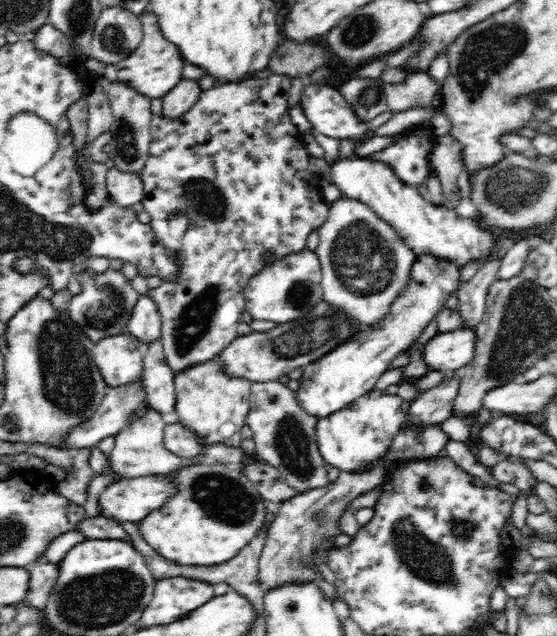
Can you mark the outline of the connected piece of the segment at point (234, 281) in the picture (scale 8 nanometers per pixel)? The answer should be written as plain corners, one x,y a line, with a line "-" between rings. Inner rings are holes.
286,75
266,76
265,78
248,79
240,84
217,85
212,89
202,90
198,99
190,109
180,117
170,121
165,117
153,115
151,121
151,139
149,146
149,157
140,171
139,178
143,183
142,207
150,217
149,226
154,230
155,237
167,249
168,256
175,260
175,275
161,278
160,287
148,290
148,296
154,298
158,311
160,312
162,347
167,364
175,374
180,374
190,367
202,365
222,351
236,336
236,328
240,323
240,315
246,310
243,291
249,283
249,279
256,275
264,266
266,261
264,255
270,251
275,257
296,253
306,249
306,239
312,231
316,231
328,217
330,206
322,198
318,181
314,175
317,170
308,171
308,153
306,145
300,137
300,128
290,119
290,96
291,79

